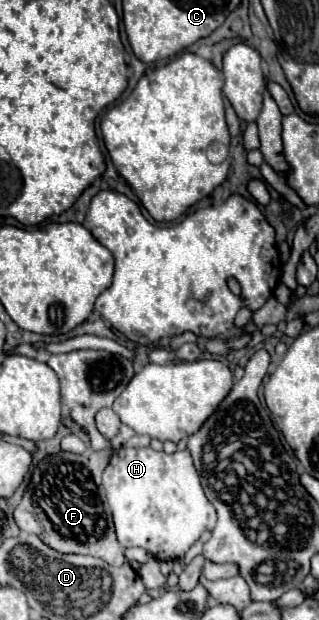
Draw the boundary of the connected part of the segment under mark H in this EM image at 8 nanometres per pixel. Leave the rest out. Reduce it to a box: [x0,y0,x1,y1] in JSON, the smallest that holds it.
[104,447,216,559]

